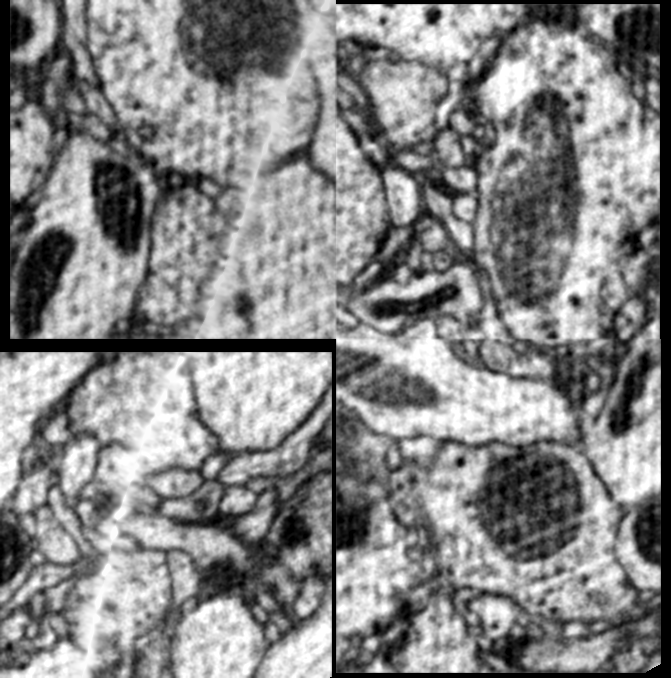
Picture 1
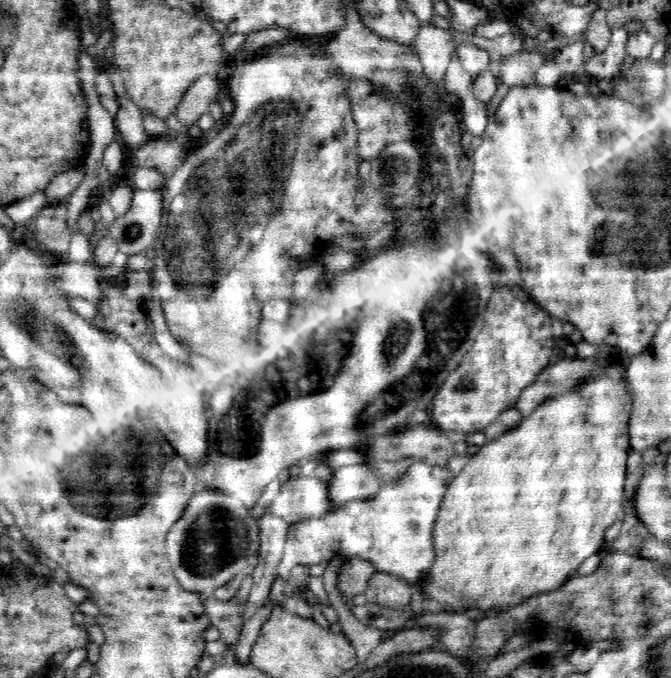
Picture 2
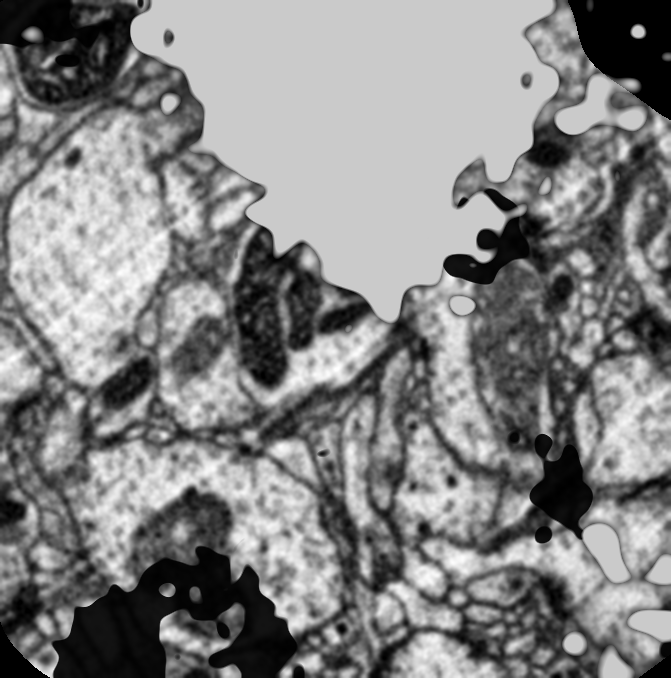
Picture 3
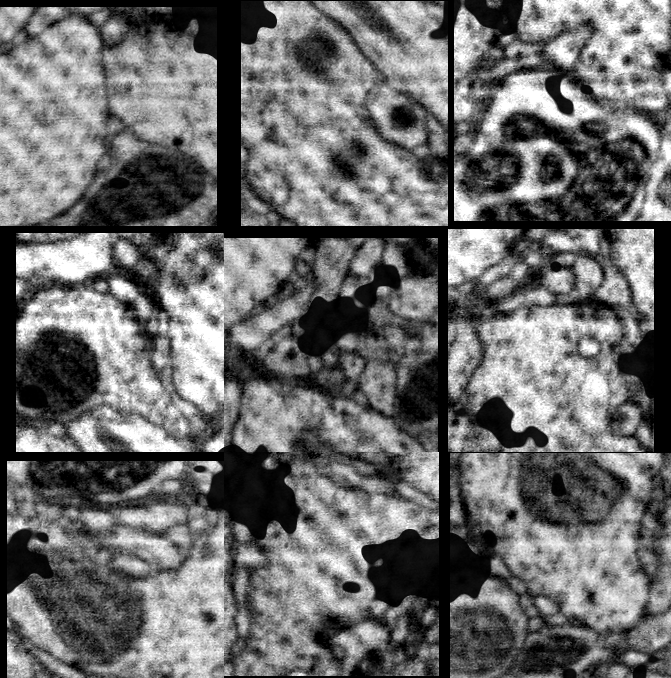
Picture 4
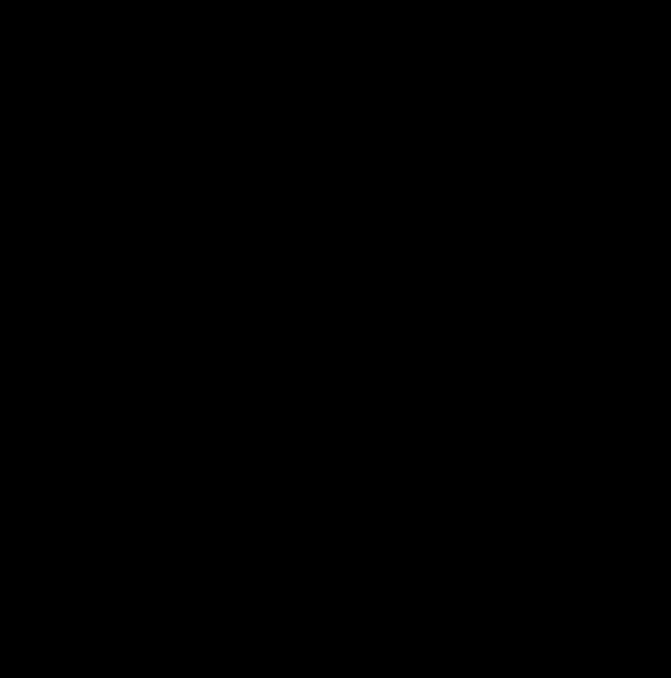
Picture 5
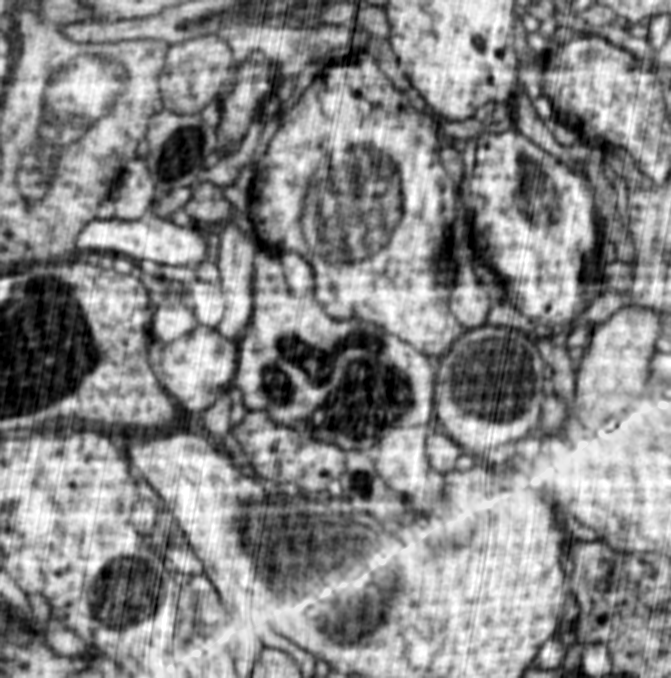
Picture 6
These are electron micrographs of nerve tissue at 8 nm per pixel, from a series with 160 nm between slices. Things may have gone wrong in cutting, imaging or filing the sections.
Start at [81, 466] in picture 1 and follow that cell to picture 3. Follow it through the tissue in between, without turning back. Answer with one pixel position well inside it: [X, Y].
[226, 212]

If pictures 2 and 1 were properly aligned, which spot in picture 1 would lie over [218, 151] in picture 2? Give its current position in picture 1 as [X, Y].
[500, 165]

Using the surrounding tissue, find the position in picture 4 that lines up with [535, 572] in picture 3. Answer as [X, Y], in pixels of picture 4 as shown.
[526, 270]

